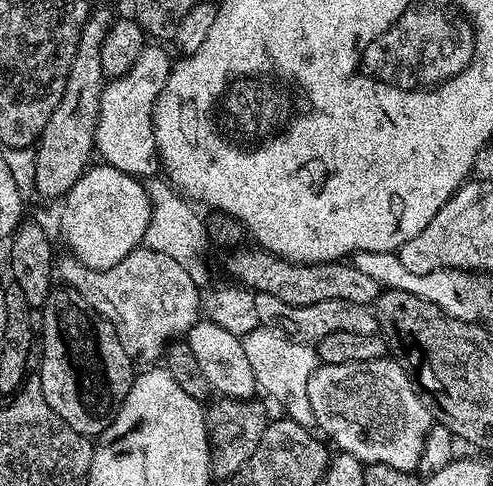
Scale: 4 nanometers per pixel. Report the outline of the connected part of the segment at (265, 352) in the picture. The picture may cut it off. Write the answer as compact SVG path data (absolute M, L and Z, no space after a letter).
M258 327L251 333L242 336L245 355L249 358L249 366L253 366L255 383L263 388L284 408L286 419L297 422L302 428L310 429L315 424L313 406L309 406L309 378L317 367L317 352L310 343L292 340L282 332L274 332L272 328Z

